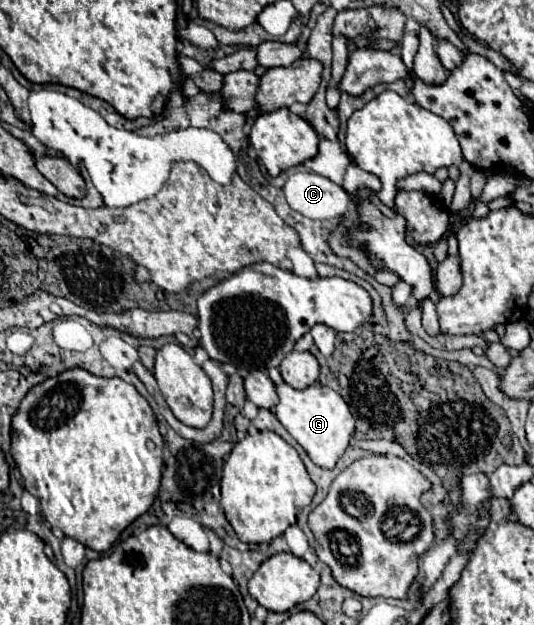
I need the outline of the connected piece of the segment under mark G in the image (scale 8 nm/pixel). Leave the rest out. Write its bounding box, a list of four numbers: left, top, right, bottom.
[273,383,355,469]

